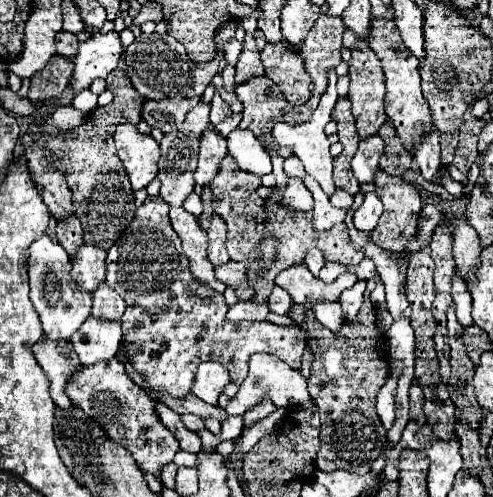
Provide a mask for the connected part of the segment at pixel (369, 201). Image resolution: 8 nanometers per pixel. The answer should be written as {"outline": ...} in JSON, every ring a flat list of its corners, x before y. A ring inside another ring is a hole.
{"outline":[[368,192,368,194,364,196,362,206,354,212,352,224,354,224,358,230,370,232,370,230,378,224,380,214,382,214,382,202,380,202,380,198,376,196,376,192]]}

